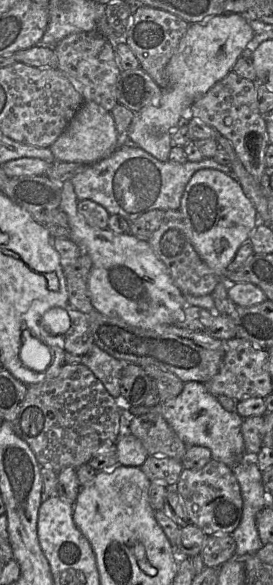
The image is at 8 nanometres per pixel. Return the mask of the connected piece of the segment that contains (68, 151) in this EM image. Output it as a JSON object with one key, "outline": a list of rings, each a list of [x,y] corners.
{"outline":[[[84,101],[65,130],[49,148],[57,161],[91,165],[109,157],[120,146],[121,136],[116,130],[111,112],[93,101]]]}

